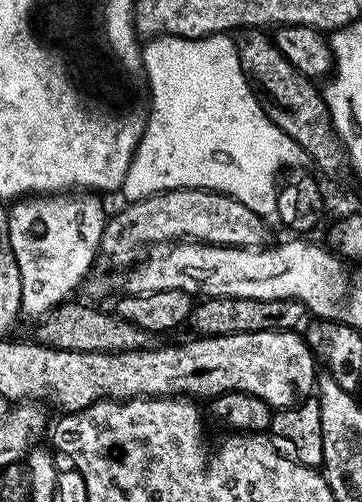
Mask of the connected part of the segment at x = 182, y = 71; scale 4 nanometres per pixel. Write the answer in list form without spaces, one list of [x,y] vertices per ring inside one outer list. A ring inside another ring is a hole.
[[[228,34],[203,36],[201,40],[158,36],[143,45],[150,111],[144,137],[140,139],[124,179],[122,195],[125,201],[145,200],[157,192],[173,192],[179,188],[207,188],[242,202],[242,206],[250,206],[259,216],[277,215],[276,179],[283,168],[296,168],[305,163],[306,157],[302,146],[278,130],[262,110],[260,99],[252,93],[240,65],[237,41],[232,39]]]

